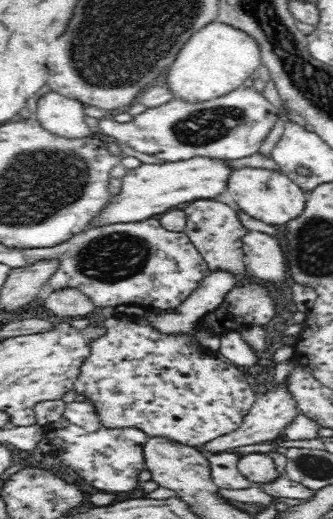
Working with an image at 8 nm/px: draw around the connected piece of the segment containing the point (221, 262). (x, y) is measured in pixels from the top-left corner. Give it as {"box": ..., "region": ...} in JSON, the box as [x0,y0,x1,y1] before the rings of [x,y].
{"box":[183,199,248,281],"region":[[[199,199],[187,204],[183,211],[185,211],[186,218],[185,234],[203,255],[209,272],[229,271],[235,273],[239,281],[242,277],[245,278],[246,267],[243,262],[242,238],[248,229],[242,225],[236,210],[214,199]]]}

